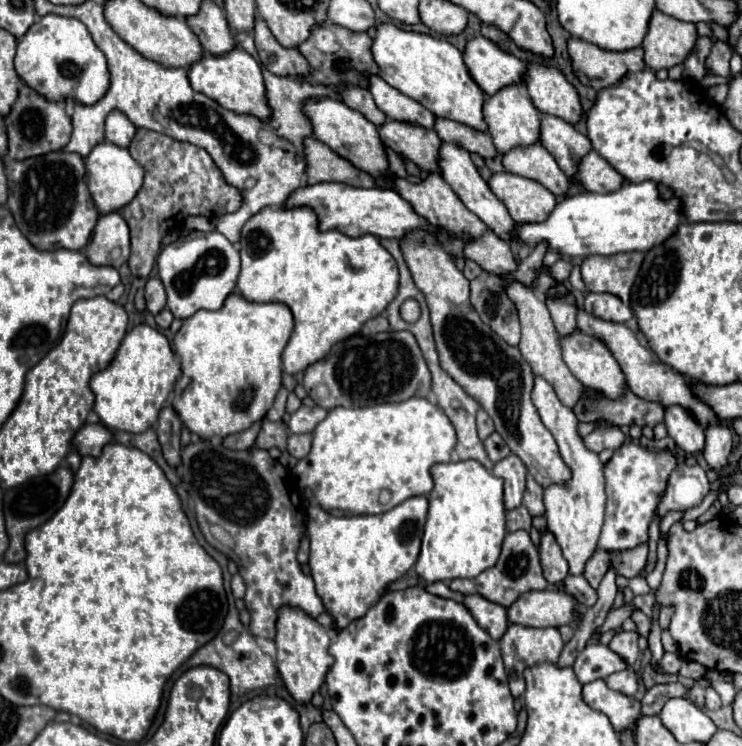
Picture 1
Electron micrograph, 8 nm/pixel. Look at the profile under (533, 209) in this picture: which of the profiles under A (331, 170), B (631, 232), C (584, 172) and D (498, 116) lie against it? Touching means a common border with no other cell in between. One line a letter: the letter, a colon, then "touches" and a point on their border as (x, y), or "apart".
A: apart
B: touches (538, 219)
C: apart
D: apart

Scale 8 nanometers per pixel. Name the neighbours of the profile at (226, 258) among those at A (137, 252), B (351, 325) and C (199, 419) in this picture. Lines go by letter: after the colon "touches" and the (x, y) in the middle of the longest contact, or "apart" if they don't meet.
A: touches (156, 258)
B: touches (239, 268)
C: touches (209, 309)

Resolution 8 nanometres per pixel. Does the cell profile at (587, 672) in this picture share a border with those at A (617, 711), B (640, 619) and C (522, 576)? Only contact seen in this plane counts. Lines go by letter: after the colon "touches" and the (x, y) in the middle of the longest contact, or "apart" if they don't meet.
A: touches (594, 680)
B: apart
C: apart

